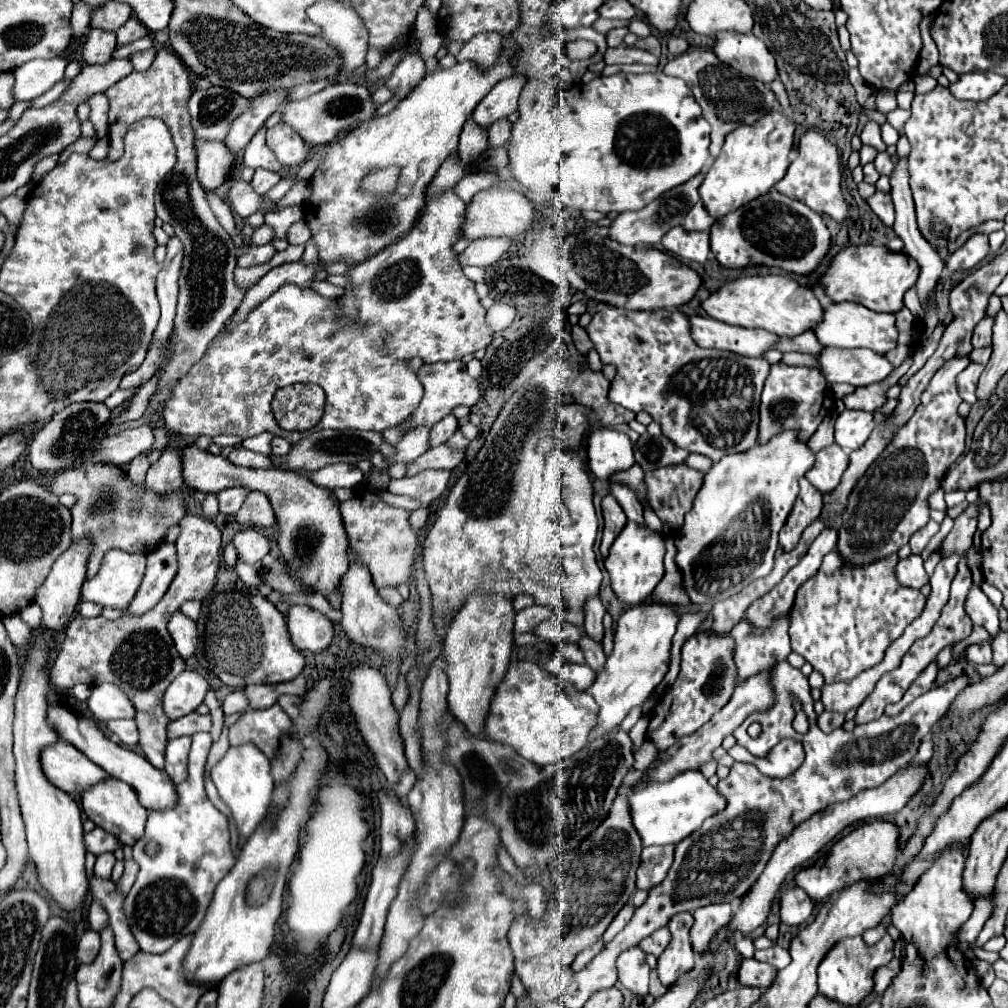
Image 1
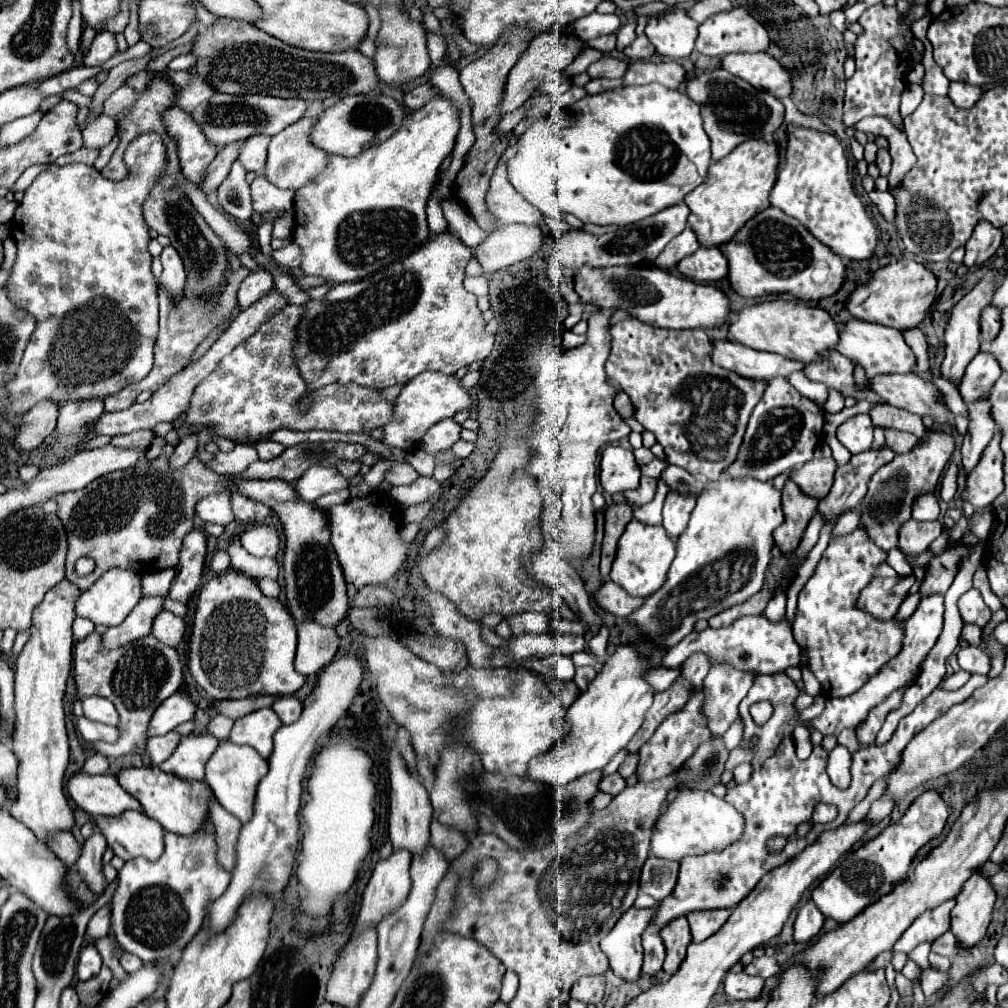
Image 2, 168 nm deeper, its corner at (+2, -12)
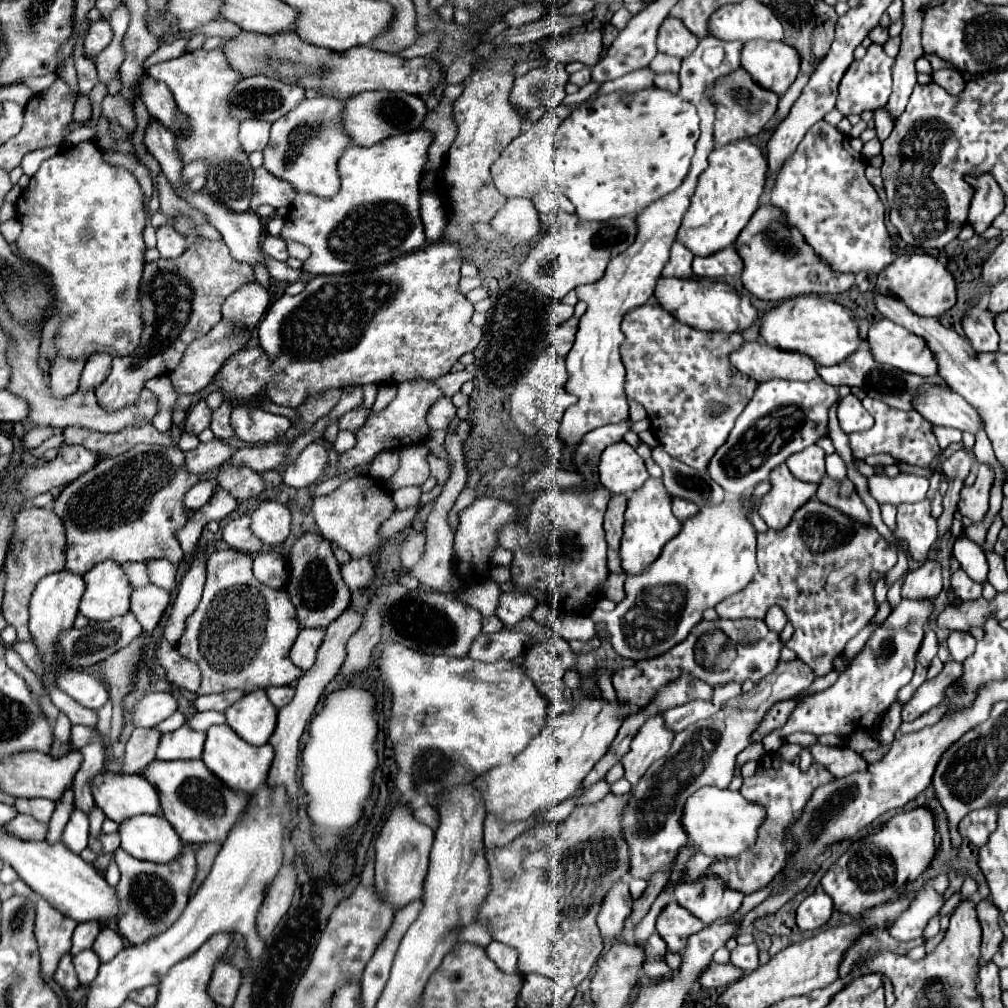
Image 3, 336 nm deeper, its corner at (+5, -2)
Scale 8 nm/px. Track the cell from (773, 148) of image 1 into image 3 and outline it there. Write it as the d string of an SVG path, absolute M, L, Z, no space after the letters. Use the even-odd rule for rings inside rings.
M745 139L713 149L709 155L709 167L699 175L691 207L677 231L677 241L699 257L713 255L719 249L733 245L761 203L761 195L765 191L765 171L765 157L753 141Z

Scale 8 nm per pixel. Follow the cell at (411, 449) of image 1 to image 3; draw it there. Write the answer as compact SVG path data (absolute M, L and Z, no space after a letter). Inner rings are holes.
M429 455L427 459L429 459L429 465L431 465L431 473L437 479L437 485L445 485L445 481L449 479L449 473L451 473L449 463L443 461L443 459L437 459L433 455Z

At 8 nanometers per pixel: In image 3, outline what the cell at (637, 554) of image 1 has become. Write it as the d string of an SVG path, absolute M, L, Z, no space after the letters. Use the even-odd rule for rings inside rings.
M649 477L641 491L629 495L629 505L625 511L625 527L621 539L621 559L627 575L641 573L647 565L651 565L659 555L663 545L673 539L681 531L679 519L671 511L671 495L667 493L661 477Z

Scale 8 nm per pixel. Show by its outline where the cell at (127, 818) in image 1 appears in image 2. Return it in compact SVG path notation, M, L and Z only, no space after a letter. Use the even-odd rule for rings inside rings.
M124 811L114 817L94 817L96 827L106 837L108 847L120 859L146 857L156 861L164 851L164 829L142 811Z

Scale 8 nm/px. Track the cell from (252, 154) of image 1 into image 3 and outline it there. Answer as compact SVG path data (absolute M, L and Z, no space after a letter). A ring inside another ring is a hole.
M245 119L241 121L241 131L239 131L239 139L241 145L245 147L247 153L253 151L263 151L269 139L269 123L261 121L261 119Z

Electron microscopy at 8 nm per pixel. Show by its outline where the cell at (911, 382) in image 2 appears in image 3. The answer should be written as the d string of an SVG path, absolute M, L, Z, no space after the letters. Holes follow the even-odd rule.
M931 387L921 391L915 407L933 425L953 427L959 431L969 431L977 435L983 429L983 419L975 407L971 407L955 391L941 391L941 387Z

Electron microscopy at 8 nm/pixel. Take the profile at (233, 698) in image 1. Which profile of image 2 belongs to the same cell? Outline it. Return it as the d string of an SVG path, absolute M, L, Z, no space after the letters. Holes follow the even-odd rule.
M216 715L210 723L208 723L208 731L216 737L216 739L226 739L230 735L230 729L234 725L234 719L226 717L226 715Z

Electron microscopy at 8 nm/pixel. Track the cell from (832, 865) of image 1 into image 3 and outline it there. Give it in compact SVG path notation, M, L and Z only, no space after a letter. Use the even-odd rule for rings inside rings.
M919 807L907 813L899 813L889 819L875 835L857 839L851 843L845 855L823 875L821 885L833 899L835 909L851 917L859 917L863 911L883 905L905 891L909 881L915 881L931 865L935 857L935 825L929 809Z

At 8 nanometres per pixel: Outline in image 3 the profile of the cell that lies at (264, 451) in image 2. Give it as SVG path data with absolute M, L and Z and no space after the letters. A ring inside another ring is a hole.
M247 401L237 403L233 409L231 427L243 441L273 441L291 427L291 421L287 417L267 413L253 401Z

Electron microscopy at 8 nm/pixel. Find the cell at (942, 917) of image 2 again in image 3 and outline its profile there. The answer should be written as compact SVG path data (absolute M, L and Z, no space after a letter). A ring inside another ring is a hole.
M925 885L921 889L917 889L913 901L909 903L909 907L895 919L895 923L891 921L887 925L887 933L899 941L911 941L911 939L919 939L927 921L943 907L943 897L931 887Z

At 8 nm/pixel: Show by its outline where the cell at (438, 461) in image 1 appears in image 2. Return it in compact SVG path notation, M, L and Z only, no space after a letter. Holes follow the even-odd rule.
M396 463L388 473L386 473L386 479L392 483L392 485L410 485L418 479L420 475L416 473L416 469L408 463Z

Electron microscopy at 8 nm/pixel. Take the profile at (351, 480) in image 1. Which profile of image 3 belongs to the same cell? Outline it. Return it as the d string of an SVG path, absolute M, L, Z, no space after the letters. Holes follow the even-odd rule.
M309 443L301 455L283 471L283 483L289 487L309 487L319 481L327 463L327 451L319 443Z

